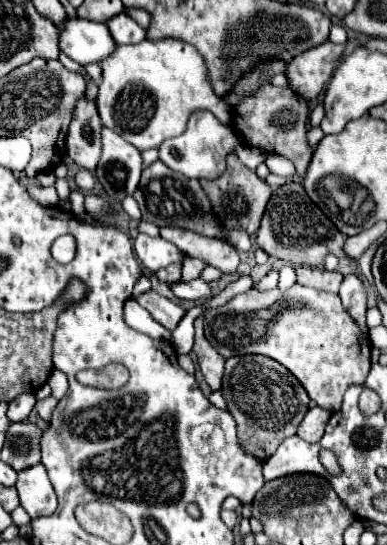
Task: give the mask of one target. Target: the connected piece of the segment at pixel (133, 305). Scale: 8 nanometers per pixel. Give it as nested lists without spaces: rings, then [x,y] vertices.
[[[128,299],[126,305],[124,305],[124,317],[126,317],[126,323],[150,337],[158,337],[158,339],[164,339],[164,341],[170,341],[170,331],[168,329],[162,329],[162,325],[158,325],[152,315],[148,311],[144,311],[134,299]]]

